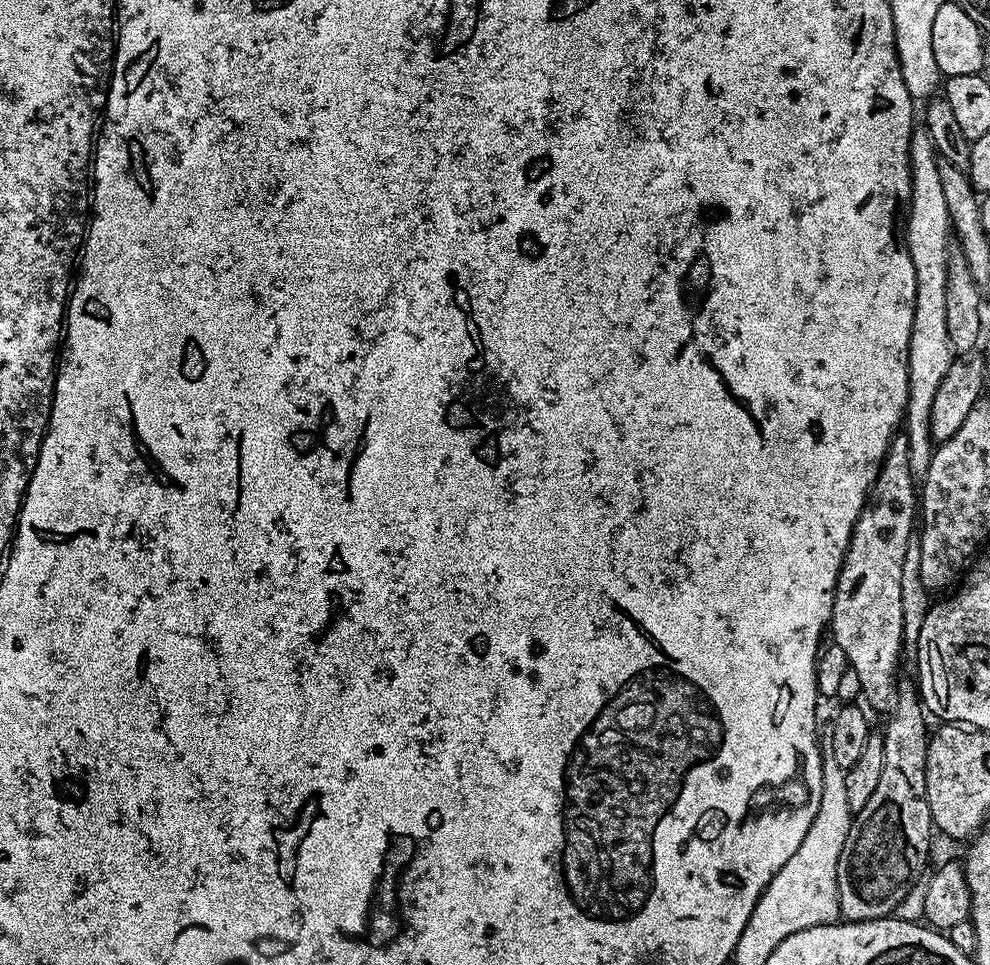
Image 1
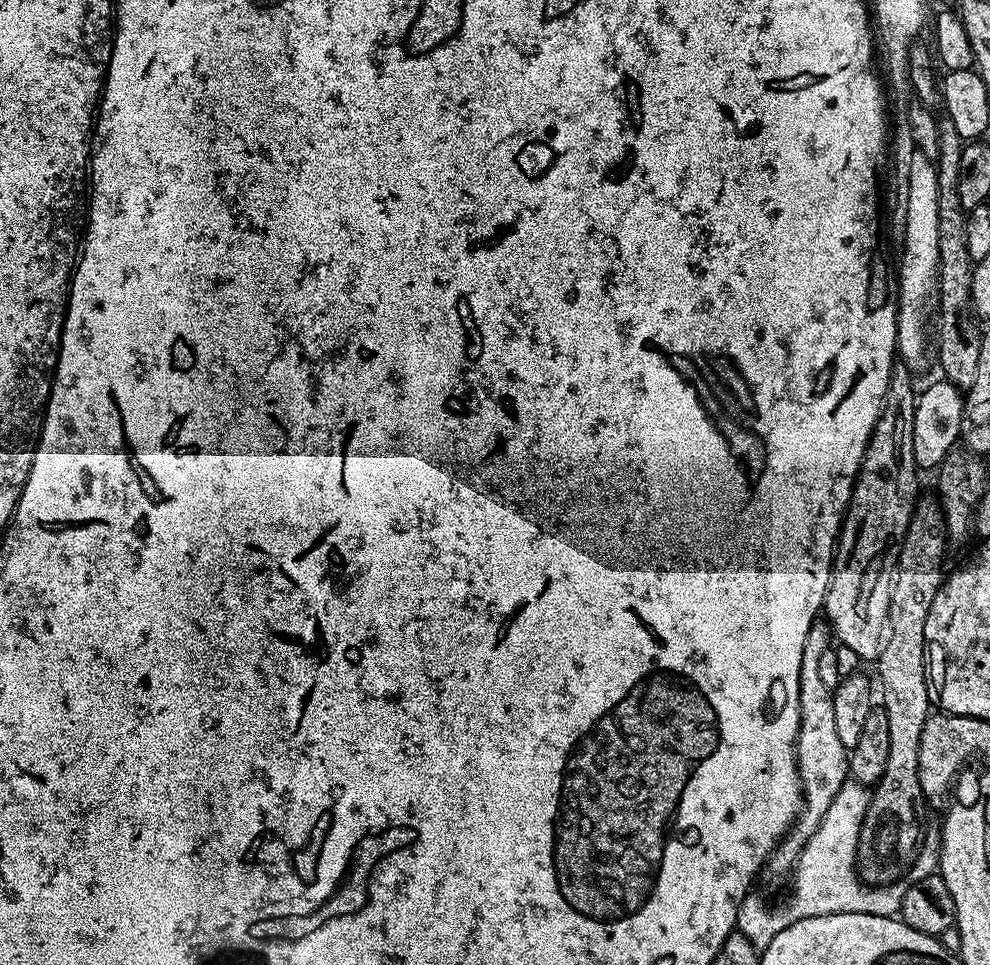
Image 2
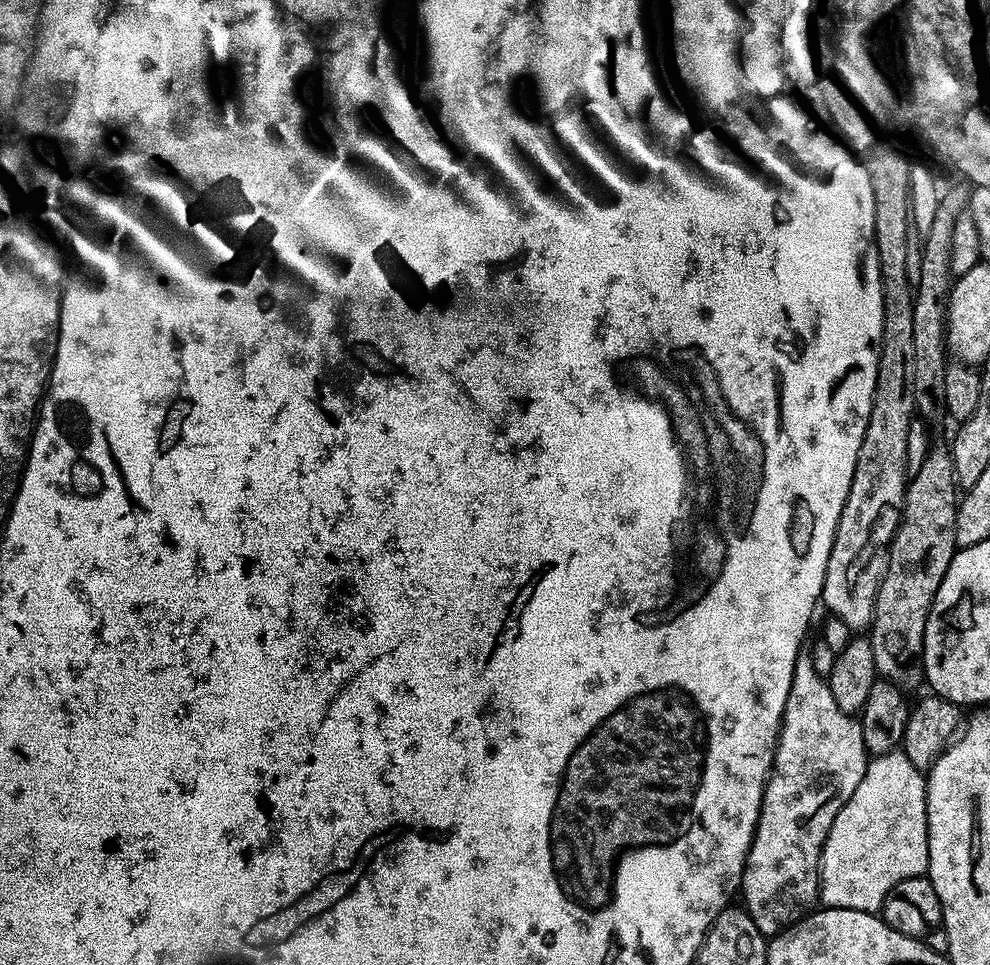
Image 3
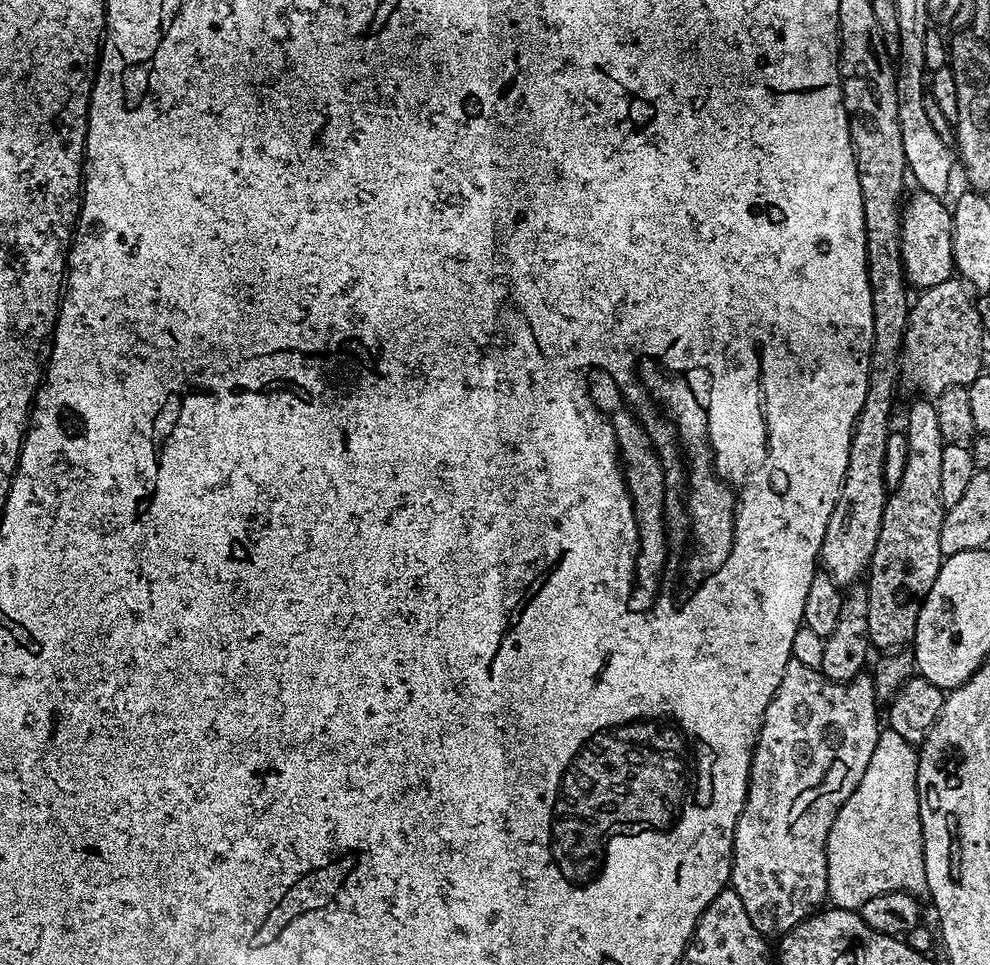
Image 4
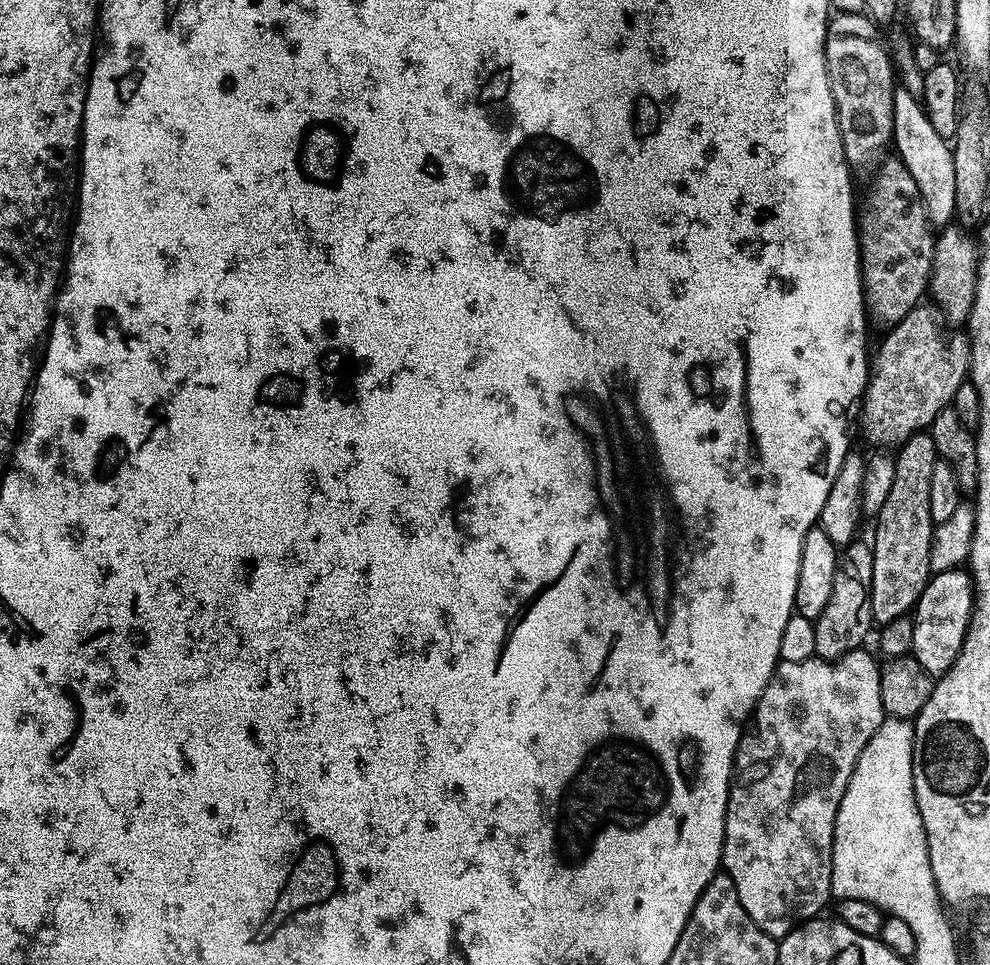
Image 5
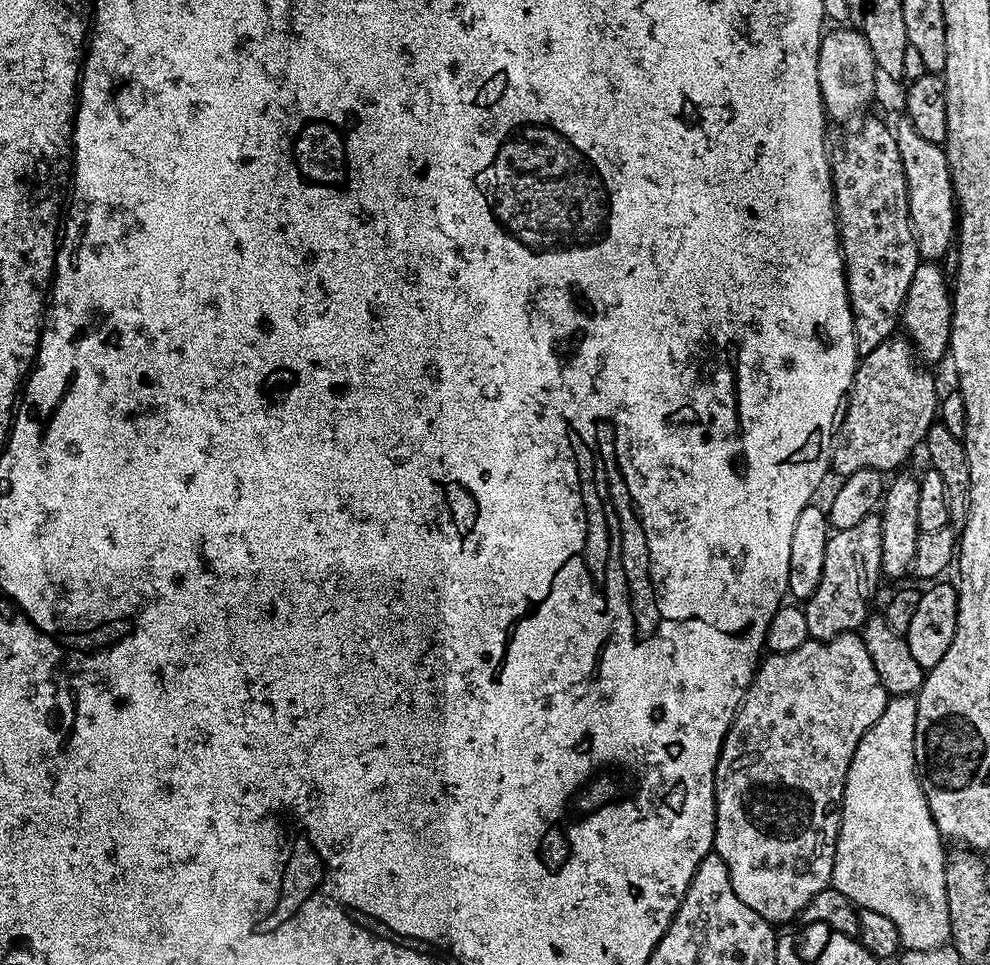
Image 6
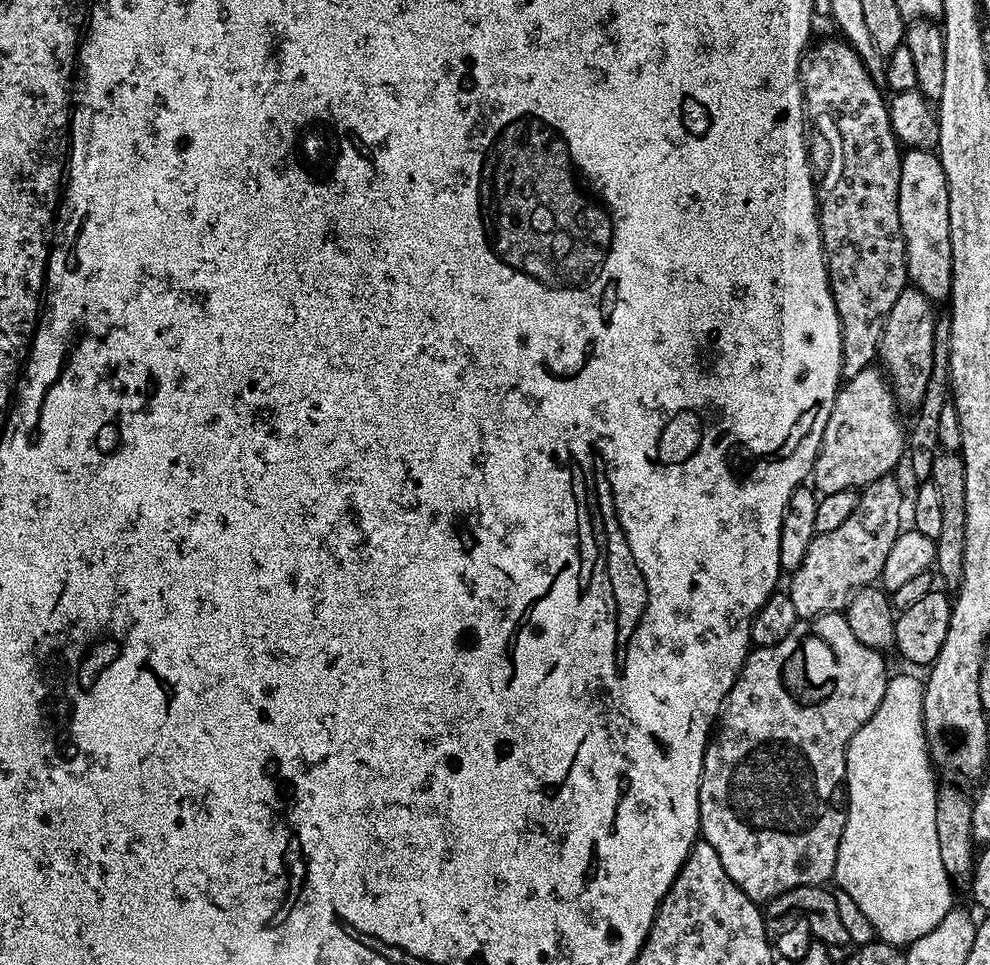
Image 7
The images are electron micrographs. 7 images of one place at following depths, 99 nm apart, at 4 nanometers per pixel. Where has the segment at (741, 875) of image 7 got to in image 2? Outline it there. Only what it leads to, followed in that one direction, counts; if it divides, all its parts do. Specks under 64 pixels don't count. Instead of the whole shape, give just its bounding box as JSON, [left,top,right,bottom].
[766,618,850,877]

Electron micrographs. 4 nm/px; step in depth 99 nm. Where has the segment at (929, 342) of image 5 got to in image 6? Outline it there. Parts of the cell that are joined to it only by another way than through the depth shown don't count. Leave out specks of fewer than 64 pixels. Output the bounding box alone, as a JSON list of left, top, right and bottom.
[831,338,938,477]

